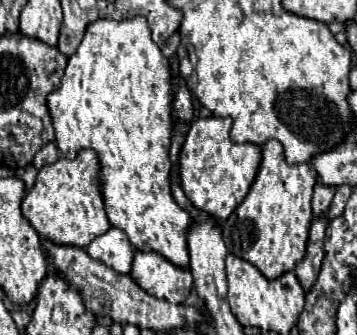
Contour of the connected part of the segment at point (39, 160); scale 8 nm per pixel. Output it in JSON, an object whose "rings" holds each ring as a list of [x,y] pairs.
{"rings":[[[48,143],[48,145],[44,145],[36,155],[34,155],[34,161],[32,161],[32,165],[36,167],[36,169],[42,169],[44,165],[50,165],[50,163],[54,163],[56,159],[58,159],[60,155],[58,155],[58,149],[56,149],[56,145],[54,143]]]}

